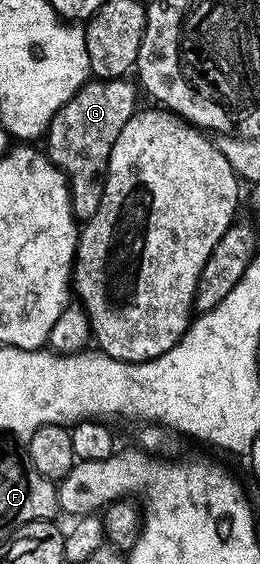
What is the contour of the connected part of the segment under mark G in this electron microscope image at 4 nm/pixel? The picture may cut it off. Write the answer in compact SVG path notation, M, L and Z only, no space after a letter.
M126 77L89 80L47 125L45 153L51 163L67 176L67 185L71 187L71 209L76 219L86 220L97 212L97 204L101 204L103 195L109 152L113 152L113 143L117 136L121 136L121 128L125 128L137 109L135 101L140 91L134 81L127 81L131 80Z

